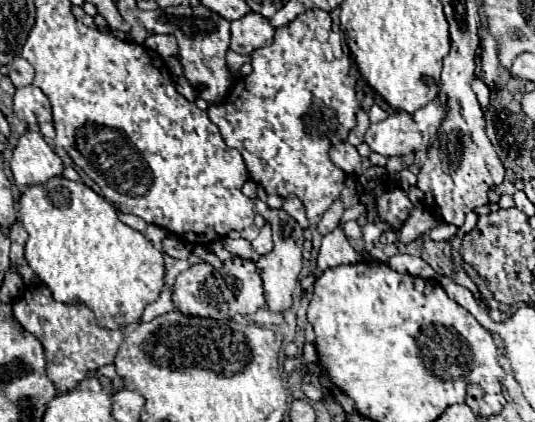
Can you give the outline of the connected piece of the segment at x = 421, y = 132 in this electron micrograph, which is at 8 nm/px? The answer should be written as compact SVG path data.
M438 96L428 106L416 110L414 114L396 112L378 124L370 124L370 128L366 130L364 142L370 146L370 150L374 150L382 156L408 156L408 154L418 152L418 150L428 152L428 148L436 140L436 134L438 134L442 120L444 120L444 112L446 112L446 98Z

